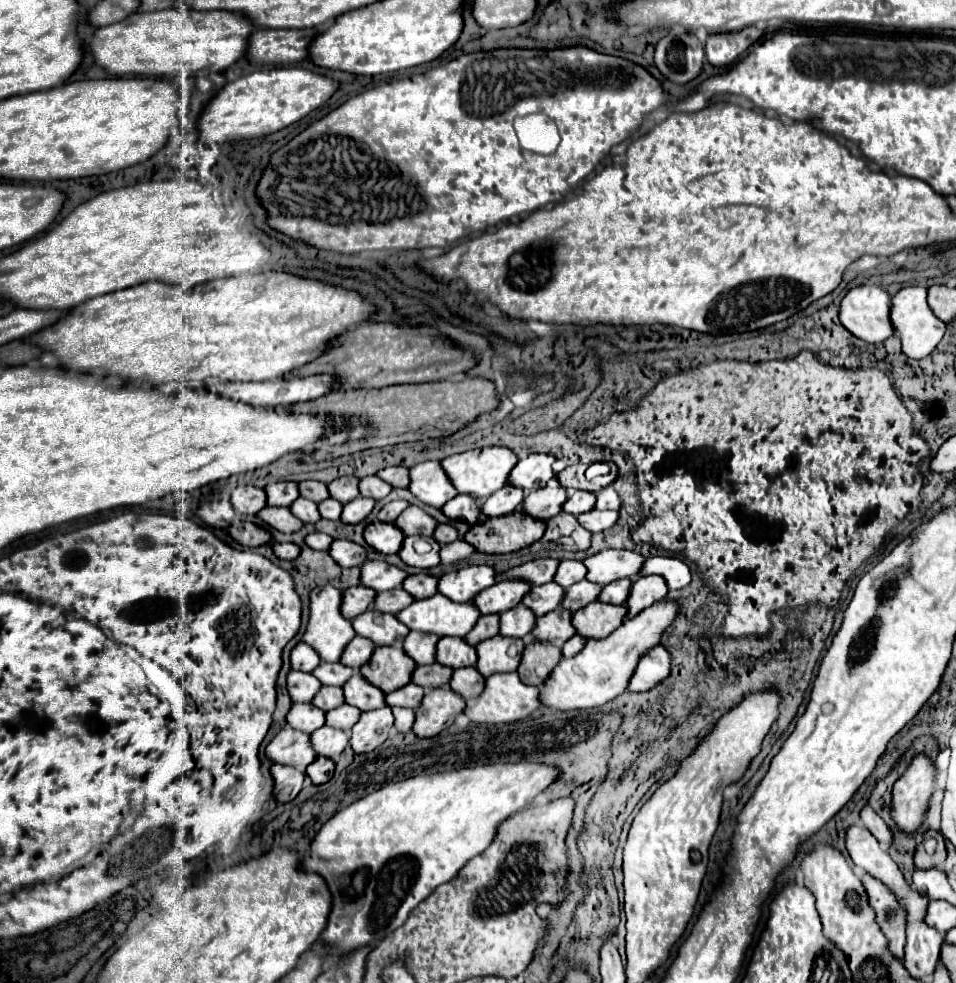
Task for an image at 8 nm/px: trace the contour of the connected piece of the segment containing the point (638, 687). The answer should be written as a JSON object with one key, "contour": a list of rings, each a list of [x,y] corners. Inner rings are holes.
{"contour":[[[664,646],[652,648],[652,652],[648,652],[648,656],[644,656],[644,660],[640,660],[640,664],[628,684],[628,690],[630,692],[652,690],[656,684],[660,684],[662,680],[666,680],[670,676],[670,662],[672,662],[672,654],[668,652],[668,648],[664,648]]]}

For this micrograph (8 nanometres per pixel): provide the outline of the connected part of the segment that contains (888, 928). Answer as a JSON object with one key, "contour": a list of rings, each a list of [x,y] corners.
{"contour":[[[864,874],[864,888],[868,892],[868,898],[872,900],[872,908],[876,910],[876,920],[880,920],[880,928],[884,934],[888,934],[888,942],[892,948],[892,954],[902,958],[904,954],[904,926],[906,926],[906,914],[900,908],[900,904],[896,902],[896,898],[892,896],[892,892],[888,892],[888,888],[884,888],[884,884],[878,884],[876,878]]]}

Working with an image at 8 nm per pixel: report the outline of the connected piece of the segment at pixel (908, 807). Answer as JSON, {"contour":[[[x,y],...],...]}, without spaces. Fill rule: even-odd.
{"contour":[[[918,756],[894,784],[894,820],[904,832],[916,832],[922,828],[928,802],[938,788],[938,770],[928,758]]]}

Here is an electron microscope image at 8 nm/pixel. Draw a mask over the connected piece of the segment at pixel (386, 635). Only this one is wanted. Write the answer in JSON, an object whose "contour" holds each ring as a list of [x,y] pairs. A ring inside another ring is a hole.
{"contour":[[[368,608],[364,614],[352,620],[356,634],[370,638],[376,646],[402,646],[408,636],[408,626],[404,626],[394,614]]]}

